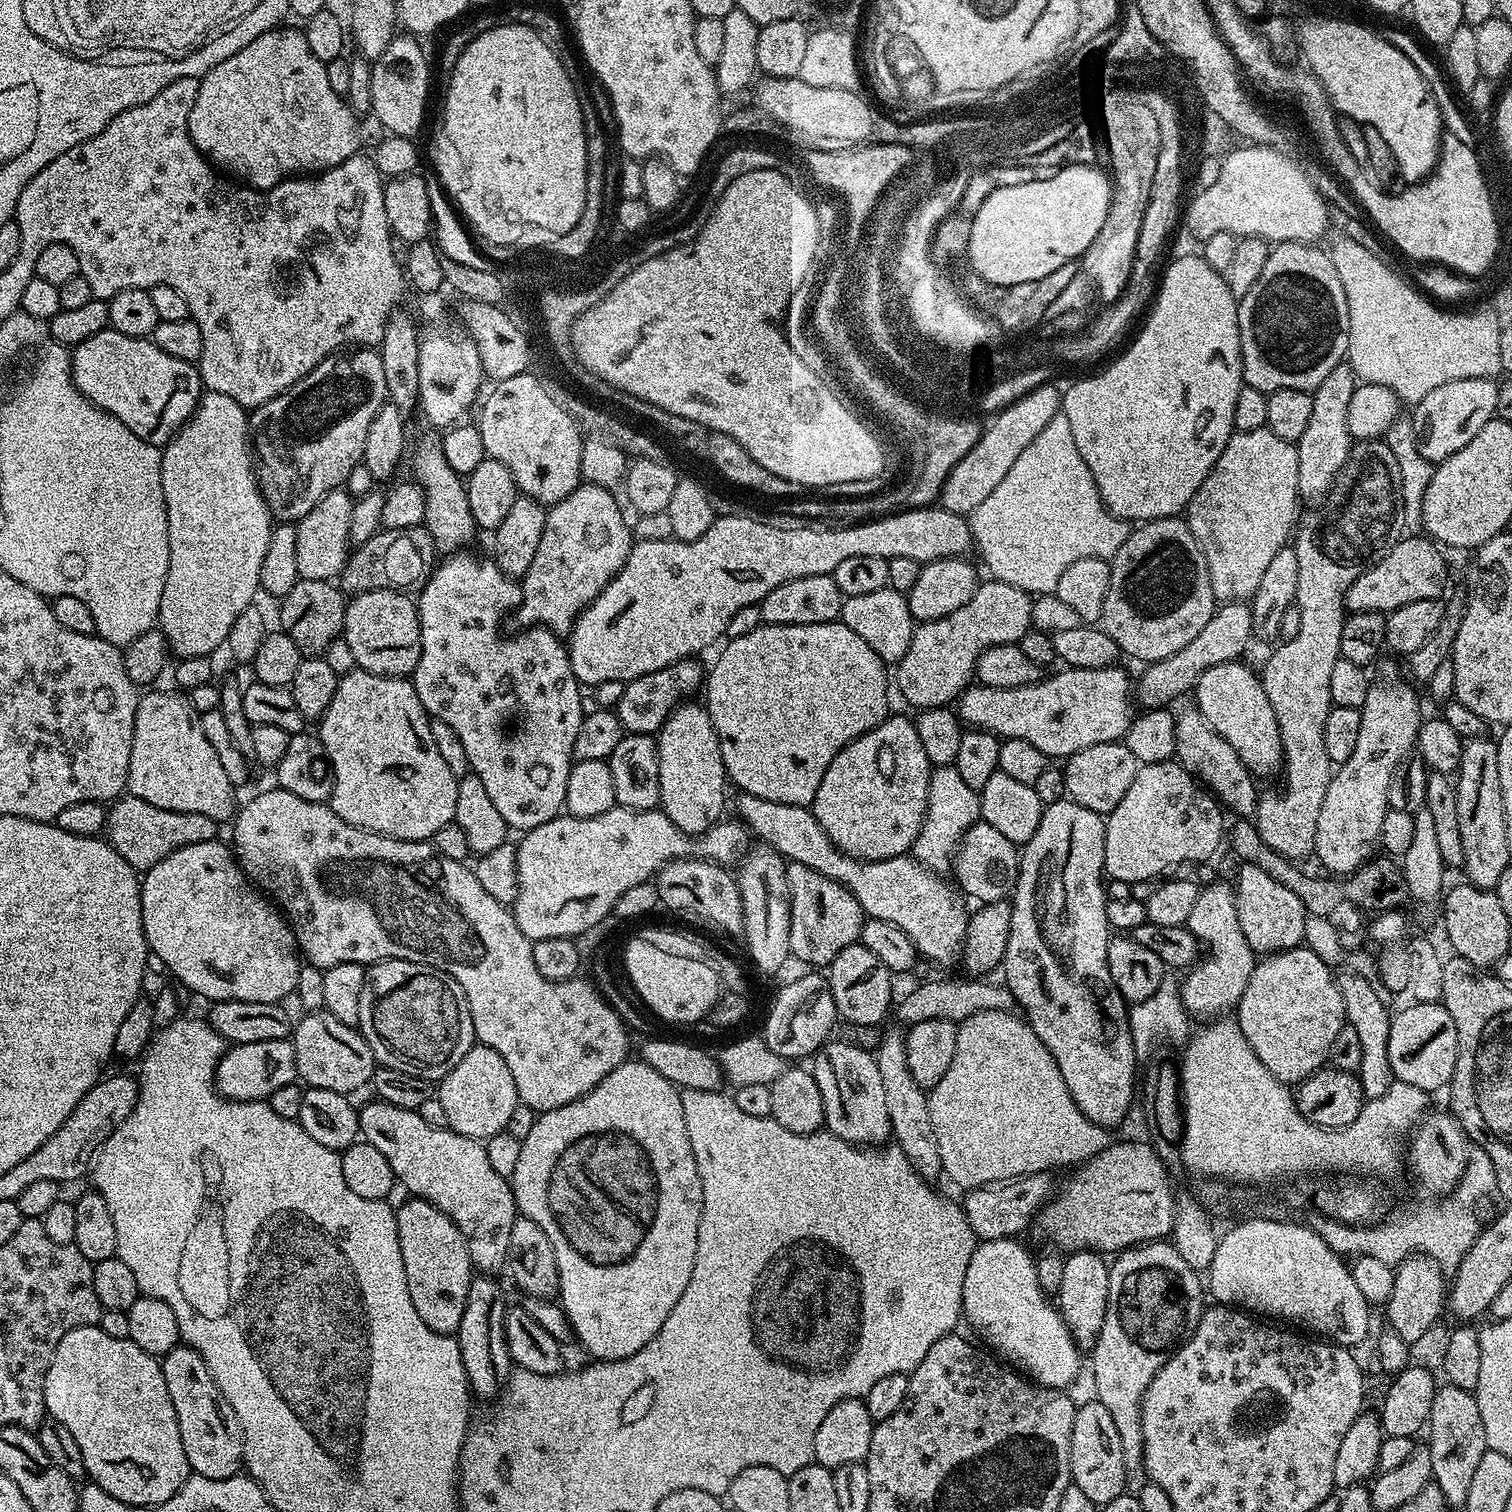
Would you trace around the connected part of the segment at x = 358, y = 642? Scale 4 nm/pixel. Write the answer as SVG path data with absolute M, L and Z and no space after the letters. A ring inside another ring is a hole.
M400 590L357 592L344 606L343 640L350 646L356 668L379 676L411 677L422 654L420 609L411 595Z

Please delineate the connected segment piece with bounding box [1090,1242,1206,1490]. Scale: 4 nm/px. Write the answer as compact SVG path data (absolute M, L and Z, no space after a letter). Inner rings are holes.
M1145 1242L1131 1248L1126 1248L1111 1261L1108 1273L1110 1274L1110 1290L1108 1291L1106 1318L1102 1322L1102 1330L1096 1339L1096 1347L1091 1349L1090 1352L1090 1356L1092 1356L1092 1384L1096 1387L1096 1392L1094 1392L1095 1399L1099 1400L1102 1406L1106 1406L1106 1410L1110 1410L1110 1418L1114 1418L1114 1426L1118 1430L1118 1439L1122 1442L1122 1462L1124 1463L1124 1478L1127 1487L1132 1490L1139 1490L1146 1482L1142 1410L1140 1409L1144 1401L1144 1395L1154 1378L1154 1374L1158 1374L1158 1370L1162 1370L1162 1366L1166 1366L1168 1359L1194 1334L1194 1330L1200 1321L1200 1315L1204 1313L1206 1307L1206 1301L1204 1301L1204 1296L1206 1300L1206 1292L1202 1287L1201 1277L1193 1268L1186 1266L1185 1260L1182 1259L1182 1254L1178 1254L1178 1250L1171 1242Z

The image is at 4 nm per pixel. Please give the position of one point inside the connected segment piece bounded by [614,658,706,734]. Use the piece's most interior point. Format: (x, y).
(646, 702)

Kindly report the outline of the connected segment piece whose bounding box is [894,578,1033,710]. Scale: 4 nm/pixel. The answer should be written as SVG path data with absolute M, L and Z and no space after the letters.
M988 578L985 584L983 581L977 587L974 598L970 598L966 606L958 606L954 614L946 614L946 618L925 620L915 625L910 650L906 650L906 654L894 668L895 687L896 684L900 687L901 694L916 707L916 710L951 705L960 693L973 683L976 663L986 648L1019 644L1021 638L1032 628L1032 601L1033 597L1018 586L1010 586L995 578Z

